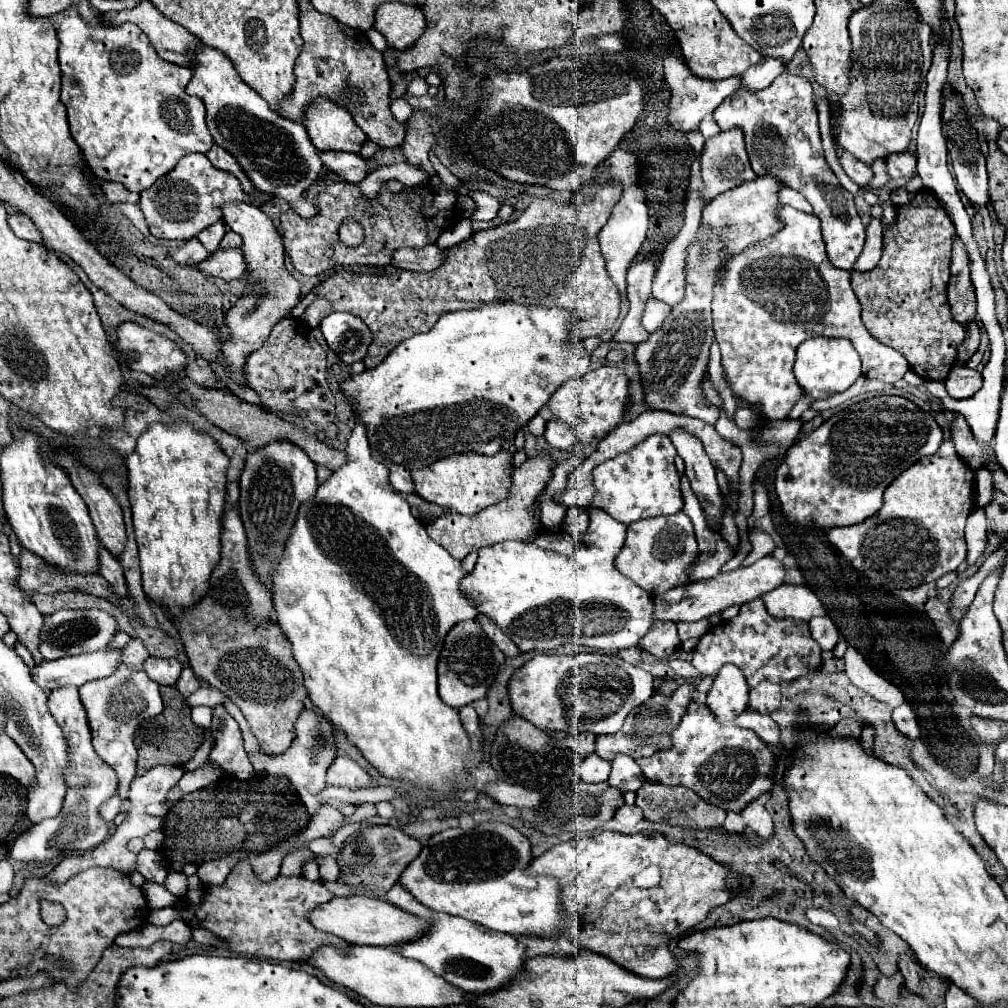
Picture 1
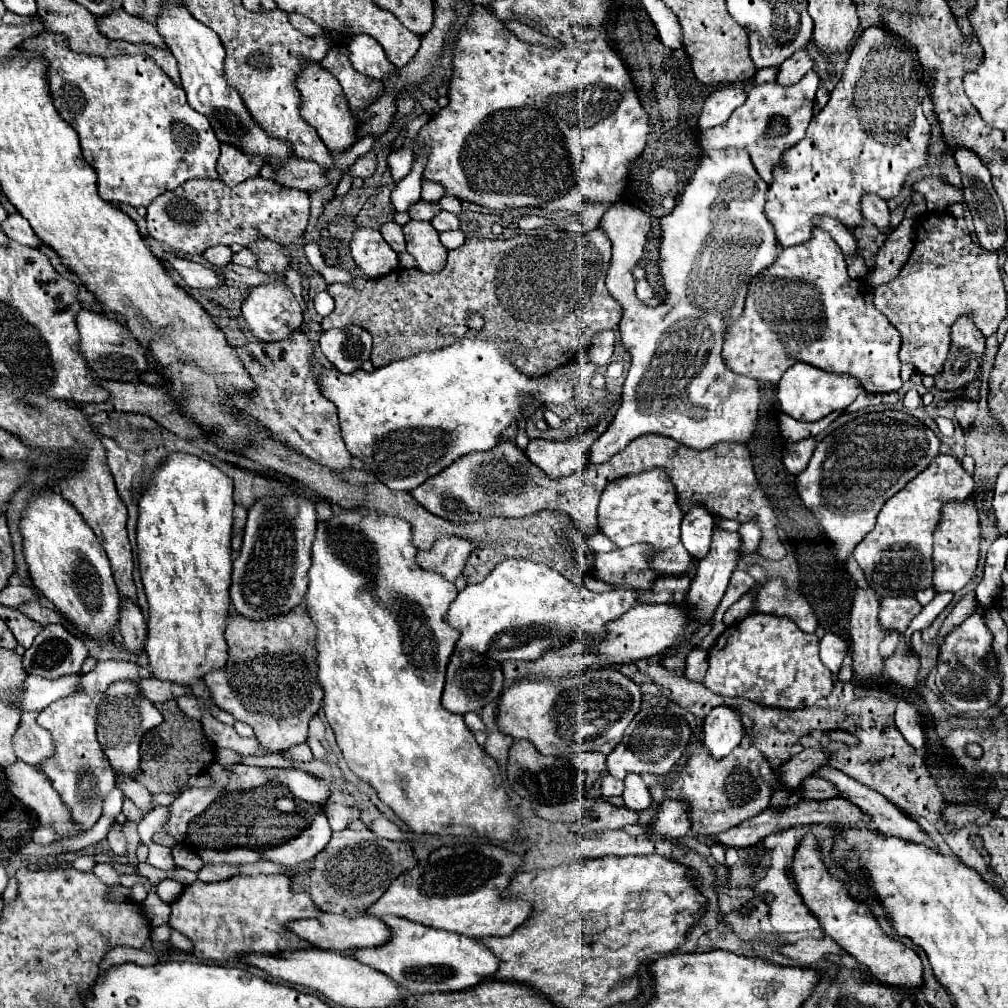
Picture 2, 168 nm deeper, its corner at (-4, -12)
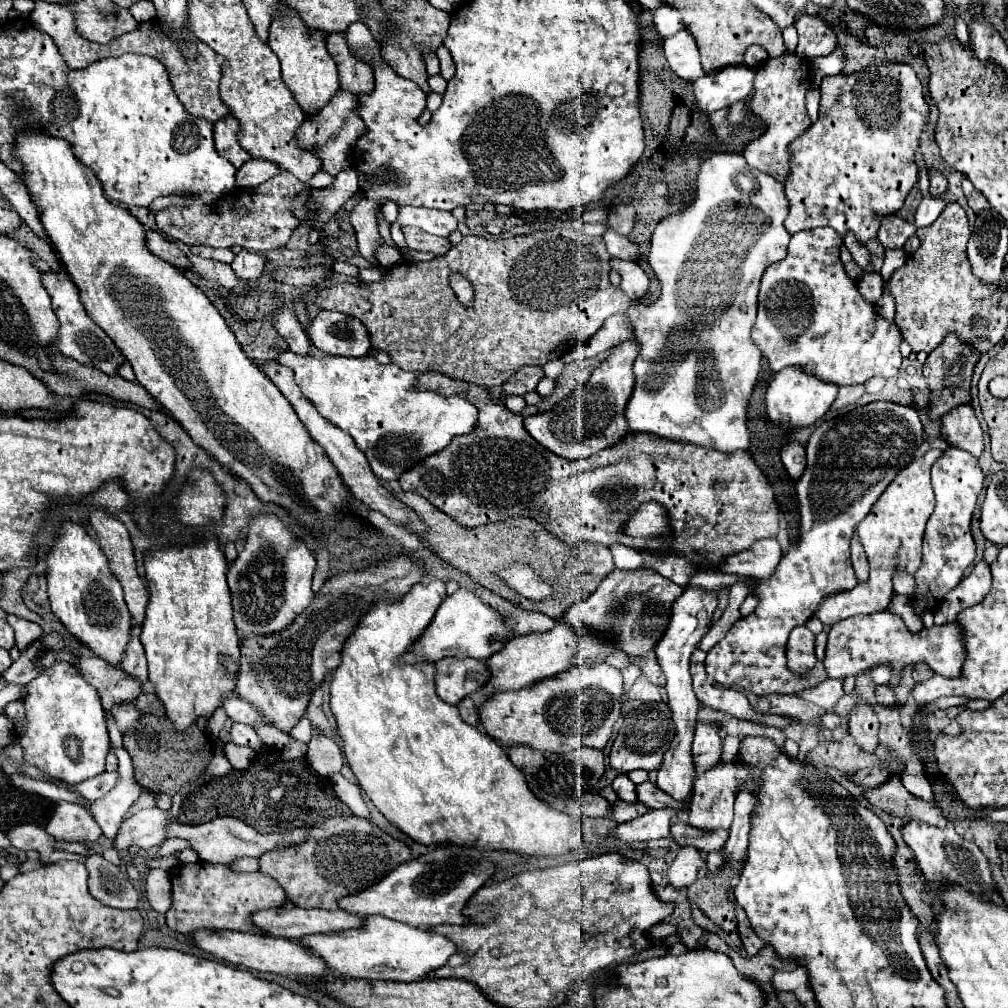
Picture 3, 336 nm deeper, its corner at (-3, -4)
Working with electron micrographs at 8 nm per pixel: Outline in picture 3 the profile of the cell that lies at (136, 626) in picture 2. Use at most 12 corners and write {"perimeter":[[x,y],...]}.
{"perimeter":[[133,626],[125,660],[119,668],[147,684],[147,660],[139,642],[141,626]]}

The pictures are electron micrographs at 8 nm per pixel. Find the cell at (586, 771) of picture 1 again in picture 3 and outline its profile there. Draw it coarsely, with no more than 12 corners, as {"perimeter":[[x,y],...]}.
{"perimeter":[[627,774],[613,780],[613,790],[619,800],[637,802],[635,784]]}

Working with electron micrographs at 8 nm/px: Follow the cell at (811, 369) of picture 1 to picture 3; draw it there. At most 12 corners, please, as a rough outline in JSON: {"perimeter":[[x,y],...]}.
{"perimeter":[[797,368],[773,376],[773,424],[805,428],[833,404],[837,386]]}

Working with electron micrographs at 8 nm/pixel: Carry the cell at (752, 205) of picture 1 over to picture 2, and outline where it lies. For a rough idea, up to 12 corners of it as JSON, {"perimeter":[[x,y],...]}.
{"perimeter":[[862,32],[784,152],[764,214],[780,248],[812,216],[862,220],[926,162],[916,48]]}

